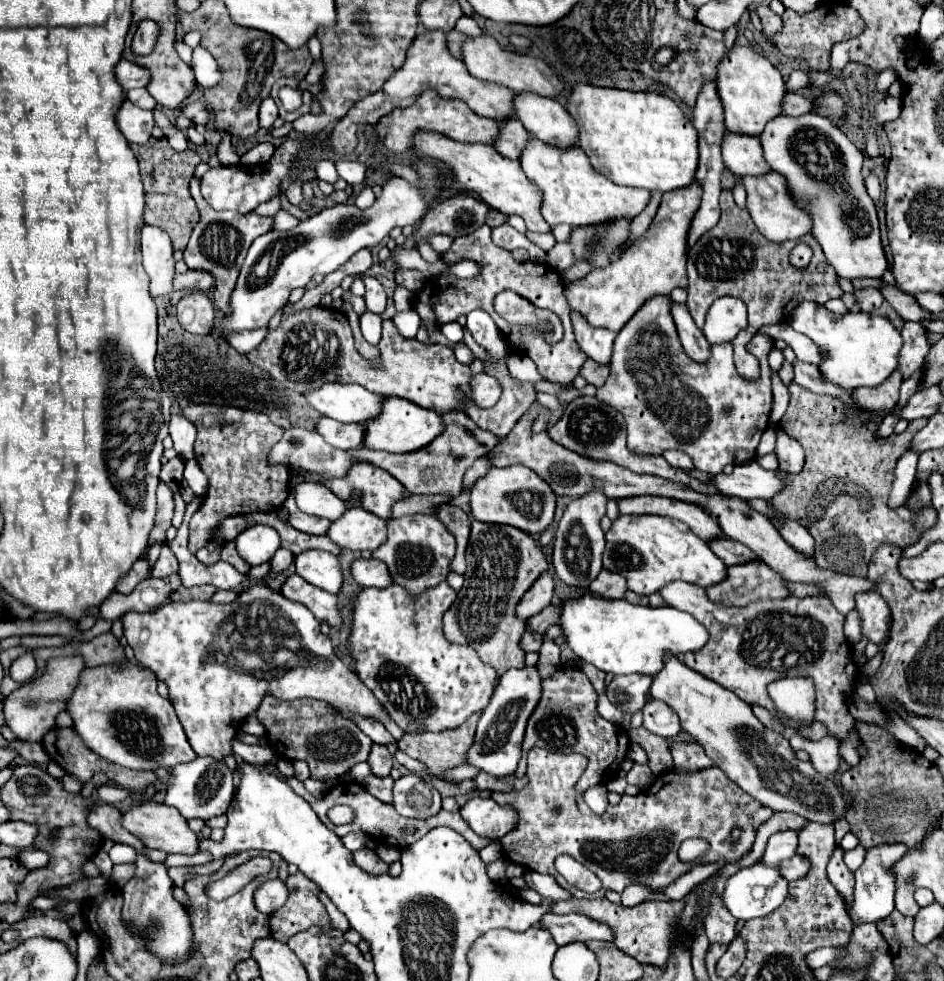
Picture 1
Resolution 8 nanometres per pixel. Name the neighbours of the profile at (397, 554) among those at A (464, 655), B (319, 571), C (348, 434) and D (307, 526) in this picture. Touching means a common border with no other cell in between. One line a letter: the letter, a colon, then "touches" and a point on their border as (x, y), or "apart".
A: touches (415, 595)
B: apart
C: apart
D: apart

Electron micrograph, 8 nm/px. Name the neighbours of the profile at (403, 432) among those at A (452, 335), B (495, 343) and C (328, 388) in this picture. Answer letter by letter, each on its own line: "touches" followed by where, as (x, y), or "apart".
A: apart
B: apart
C: touches (378, 414)

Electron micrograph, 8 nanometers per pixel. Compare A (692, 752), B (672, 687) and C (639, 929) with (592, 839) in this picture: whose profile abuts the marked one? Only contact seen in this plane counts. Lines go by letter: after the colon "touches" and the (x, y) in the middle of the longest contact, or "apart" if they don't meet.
A: touches (693, 771)
B: touches (743, 789)
C: touches (587, 899)

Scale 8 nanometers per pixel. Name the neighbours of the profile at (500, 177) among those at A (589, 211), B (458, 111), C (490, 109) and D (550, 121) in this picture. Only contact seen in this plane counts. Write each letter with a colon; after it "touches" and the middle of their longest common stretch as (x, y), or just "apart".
A: touches (538, 189)
B: touches (447, 136)
C: apart
D: apart

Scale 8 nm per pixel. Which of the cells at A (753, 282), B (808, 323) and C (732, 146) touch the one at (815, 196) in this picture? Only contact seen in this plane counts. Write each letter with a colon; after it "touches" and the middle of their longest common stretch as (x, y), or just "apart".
A: touches (824, 254)
B: apart
C: touches (763, 155)

